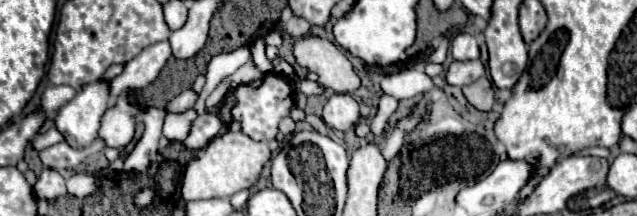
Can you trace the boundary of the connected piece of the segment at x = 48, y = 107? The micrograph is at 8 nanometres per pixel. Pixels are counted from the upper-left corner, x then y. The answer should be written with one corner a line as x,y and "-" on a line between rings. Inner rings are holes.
48,86
46,90
44,90
44,94
42,94
42,110
46,112
46,114
54,114
56,110
54,108
62,108
66,102
70,102
72,100
72,96
74,96
76,92
70,88
70,86

